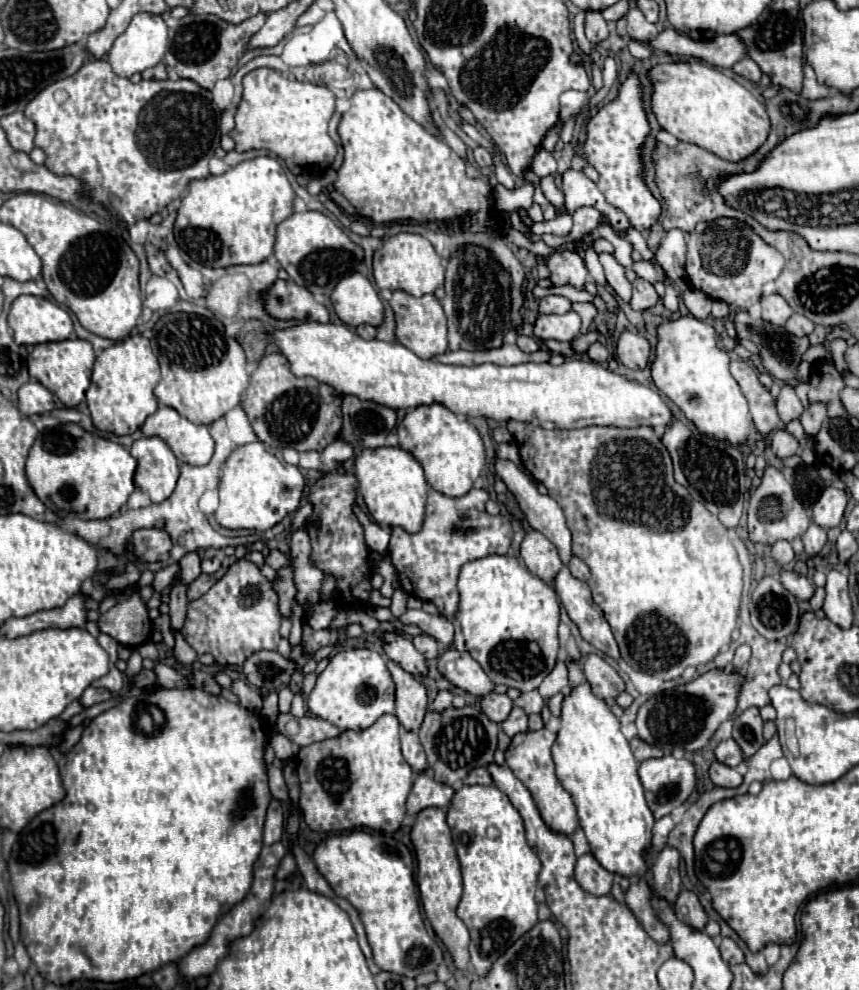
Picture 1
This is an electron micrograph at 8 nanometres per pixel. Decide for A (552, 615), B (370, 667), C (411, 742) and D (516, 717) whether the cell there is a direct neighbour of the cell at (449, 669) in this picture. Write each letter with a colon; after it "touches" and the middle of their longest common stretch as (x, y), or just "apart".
A: touches (475, 660)
B: apart
C: apart
D: apart

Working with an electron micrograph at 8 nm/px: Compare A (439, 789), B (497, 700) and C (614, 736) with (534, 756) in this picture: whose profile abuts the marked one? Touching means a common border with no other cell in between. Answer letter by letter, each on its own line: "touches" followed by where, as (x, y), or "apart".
A: apart
B: apart
C: touches (559, 780)

